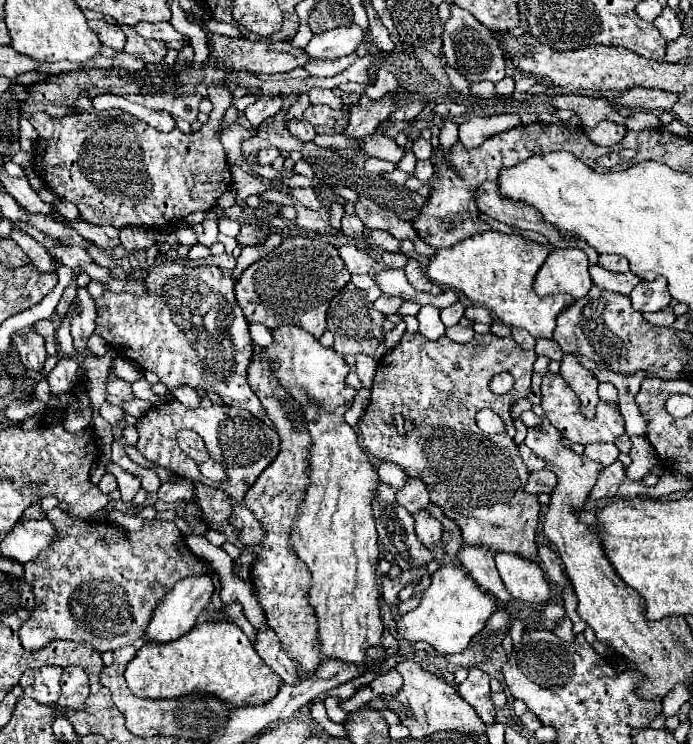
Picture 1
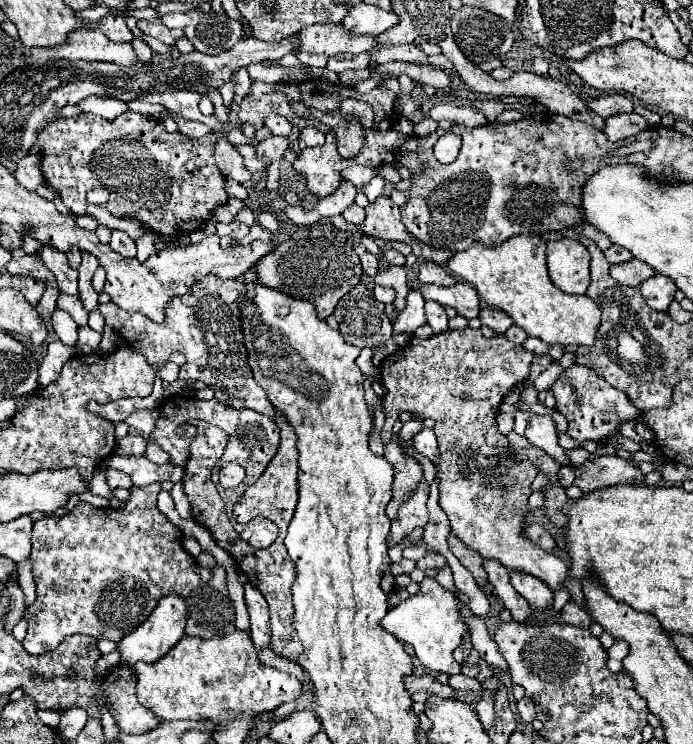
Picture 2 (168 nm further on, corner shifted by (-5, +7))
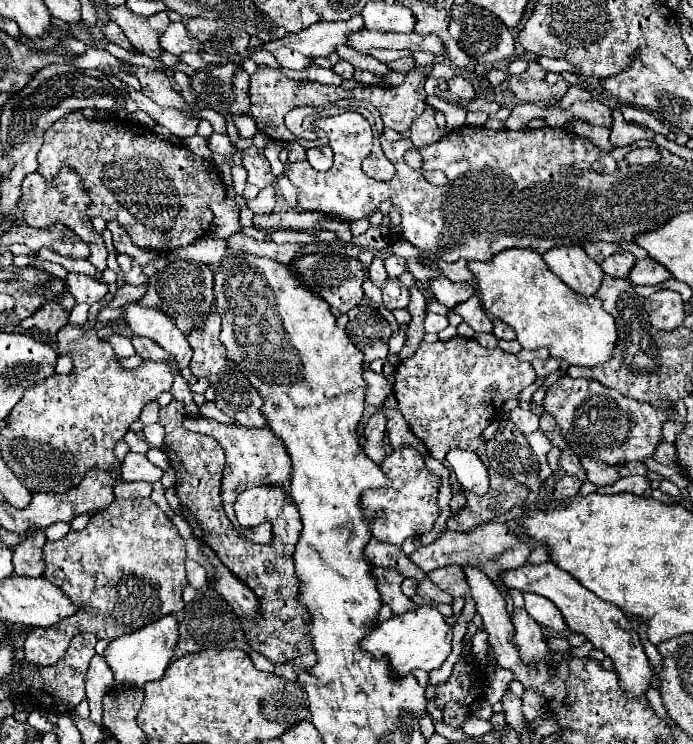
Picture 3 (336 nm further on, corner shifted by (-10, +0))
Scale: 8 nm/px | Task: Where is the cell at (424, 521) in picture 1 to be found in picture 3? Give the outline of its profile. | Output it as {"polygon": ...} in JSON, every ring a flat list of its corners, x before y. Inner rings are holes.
{"polygon":[[409,445,389,449,379,467,383,469,391,485,383,489,367,489,361,495,361,507,365,519,371,525,371,535,379,541,401,545,407,537,417,537,431,531,435,519,441,513,441,509,437,507,439,479,425,469,421,453]]}

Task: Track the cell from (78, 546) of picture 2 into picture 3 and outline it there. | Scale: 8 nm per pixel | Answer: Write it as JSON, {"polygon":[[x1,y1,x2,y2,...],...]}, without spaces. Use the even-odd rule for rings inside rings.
{"polygon":[[115,499,107,511,89,519,83,531,69,531,59,541,45,543,45,573,43,577,55,583,71,601,81,605,81,611,55,627,35,627,25,641,25,661,37,667,49,667,61,659,69,641,79,631,91,631,97,639,117,639,125,633,133,633,149,623,155,623,163,615,179,613,185,605,181,593,187,585,185,577,185,541,179,535,171,519,151,499]]}

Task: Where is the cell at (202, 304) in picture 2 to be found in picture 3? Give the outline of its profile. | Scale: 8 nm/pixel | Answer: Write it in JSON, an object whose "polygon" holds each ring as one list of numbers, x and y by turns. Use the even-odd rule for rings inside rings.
{"polygon":[[213,307,209,313,209,319,203,329,193,331,187,339,193,349,193,361,191,361,191,373,197,377,207,377,211,381,211,387,215,389,215,405,229,417,233,417,239,425,247,427,267,427,267,421,261,415,261,405,263,399,255,391,255,387,245,379,245,375,237,369,235,363,227,361,225,347,219,341,219,331,221,331,221,317,217,315,217,309]]}

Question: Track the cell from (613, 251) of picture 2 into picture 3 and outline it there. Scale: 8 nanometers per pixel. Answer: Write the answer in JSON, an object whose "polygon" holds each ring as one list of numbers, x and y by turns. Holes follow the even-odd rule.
{"polygon":[[615,253,611,257,607,257,603,263,601,263,601,269,605,275,611,275,611,277,617,277,617,279,625,279,629,275,629,271,633,269,635,265,635,257,631,253]]}

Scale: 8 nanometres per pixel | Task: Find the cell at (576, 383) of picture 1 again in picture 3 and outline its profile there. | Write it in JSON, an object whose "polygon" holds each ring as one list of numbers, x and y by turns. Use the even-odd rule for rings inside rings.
{"polygon":[[561,377,547,389,543,409,561,427,563,439,579,457,591,457,607,465,621,465,629,461,647,461,653,457,655,447,663,441,663,423,669,421,663,409,651,403,641,403,619,395,591,379]]}

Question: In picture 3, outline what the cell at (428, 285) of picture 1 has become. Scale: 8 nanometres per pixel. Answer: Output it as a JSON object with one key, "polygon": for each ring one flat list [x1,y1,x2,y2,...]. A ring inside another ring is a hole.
{"polygon":[[439,277,439,279,431,281,429,289,433,291,435,299,439,303,443,303,447,309,453,309,455,305,467,301,475,293,473,285,469,285,469,283,453,283,447,277]]}

